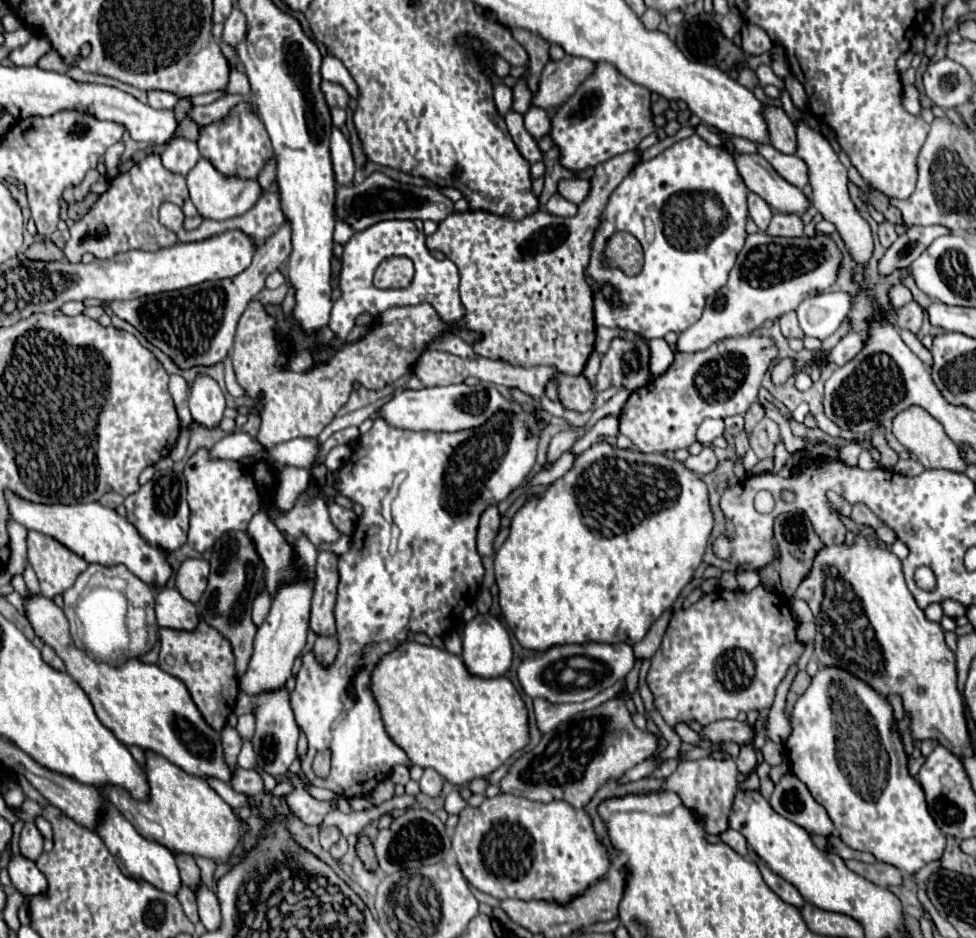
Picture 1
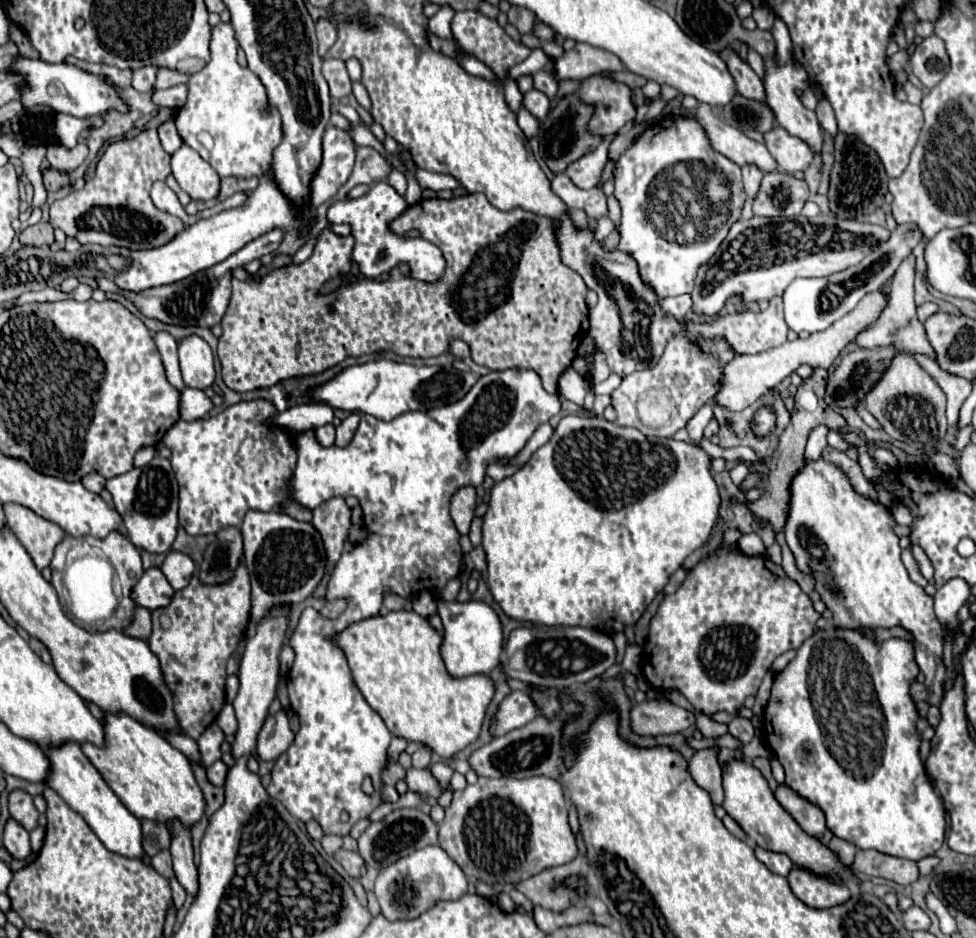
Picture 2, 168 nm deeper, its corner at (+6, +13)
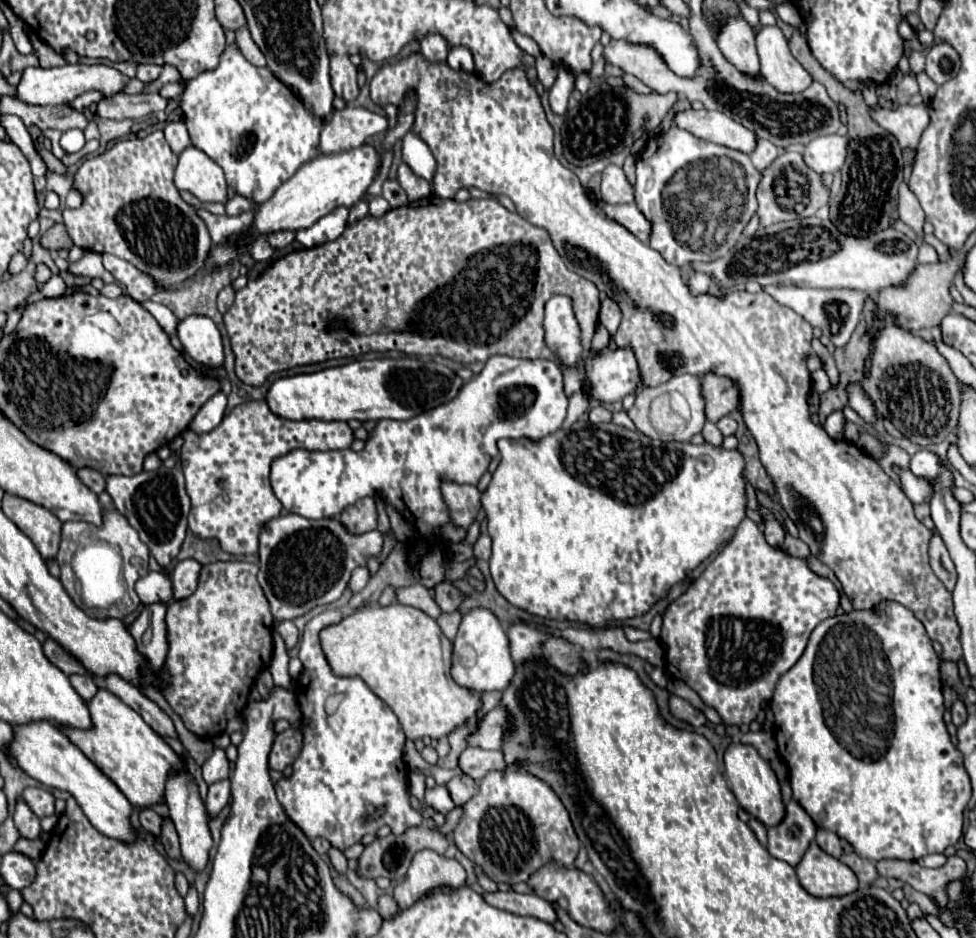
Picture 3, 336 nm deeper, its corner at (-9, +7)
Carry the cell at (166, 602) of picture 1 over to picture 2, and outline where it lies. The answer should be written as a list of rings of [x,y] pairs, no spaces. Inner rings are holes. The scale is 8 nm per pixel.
[[[158,567],[146,569],[140,581],[130,591],[130,597],[134,599],[134,603],[150,611],[166,607],[172,595],[174,595],[174,589],[170,587],[168,579],[164,577],[164,573]]]

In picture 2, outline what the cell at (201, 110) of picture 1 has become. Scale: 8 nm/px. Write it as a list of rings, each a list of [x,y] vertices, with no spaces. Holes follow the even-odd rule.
[[[174,85],[166,91],[154,91],[152,93],[152,101],[158,107],[170,107],[170,109],[178,109],[186,103],[186,87],[184,85]]]

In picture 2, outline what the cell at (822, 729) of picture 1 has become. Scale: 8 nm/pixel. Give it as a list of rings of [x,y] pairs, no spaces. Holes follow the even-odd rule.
[[[824,627],[824,629],[816,629],[796,651],[796,657],[774,675],[774,683],[772,683],[772,691],[770,691],[770,699],[764,711],[764,719],[766,719],[766,727],[764,727],[764,739],[770,745],[772,753],[778,757],[778,761],[782,763],[784,771],[786,771],[786,785],[790,785],[792,791],[796,791],[800,797],[804,797],[806,801],[810,801],[812,805],[820,807],[826,815],[826,825],[828,829],[856,845],[858,849],[876,849],[880,853],[886,855],[894,855],[894,857],[904,857],[904,859],[922,859],[928,855],[934,855],[940,845],[944,843],[944,831],[946,831],[946,817],[944,817],[944,801],[940,799],[940,795],[936,793],[932,779],[926,773],[926,767],[920,759],[920,735],[916,729],[916,721],[918,721],[918,709],[916,703],[912,701],[910,695],[910,687],[916,683],[920,669],[918,663],[914,659],[914,645],[906,639],[888,639],[884,643],[876,643],[872,637],[866,637],[860,631],[852,631],[852,629],[836,629],[836,627]]]

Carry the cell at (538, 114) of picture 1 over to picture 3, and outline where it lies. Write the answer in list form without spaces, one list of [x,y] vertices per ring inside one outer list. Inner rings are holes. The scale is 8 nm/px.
[[[559,67],[559,77],[555,85],[549,89],[549,105],[555,115],[565,115],[567,113],[567,99],[573,91],[573,71],[569,67]]]

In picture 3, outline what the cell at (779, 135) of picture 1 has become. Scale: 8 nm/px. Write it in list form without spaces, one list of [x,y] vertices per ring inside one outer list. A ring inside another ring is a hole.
[[[745,19],[727,21],[727,25],[723,25],[723,33],[719,33],[717,37],[717,45],[723,57],[739,73],[749,77],[759,77],[761,63],[755,47],[755,35]]]

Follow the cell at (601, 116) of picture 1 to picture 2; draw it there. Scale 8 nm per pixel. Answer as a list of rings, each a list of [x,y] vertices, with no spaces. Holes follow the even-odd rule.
[[[592,75],[582,81],[580,97],[582,101],[596,105],[588,125],[592,135],[612,135],[636,115],[630,101],[630,89],[624,83],[616,83],[600,75]]]

